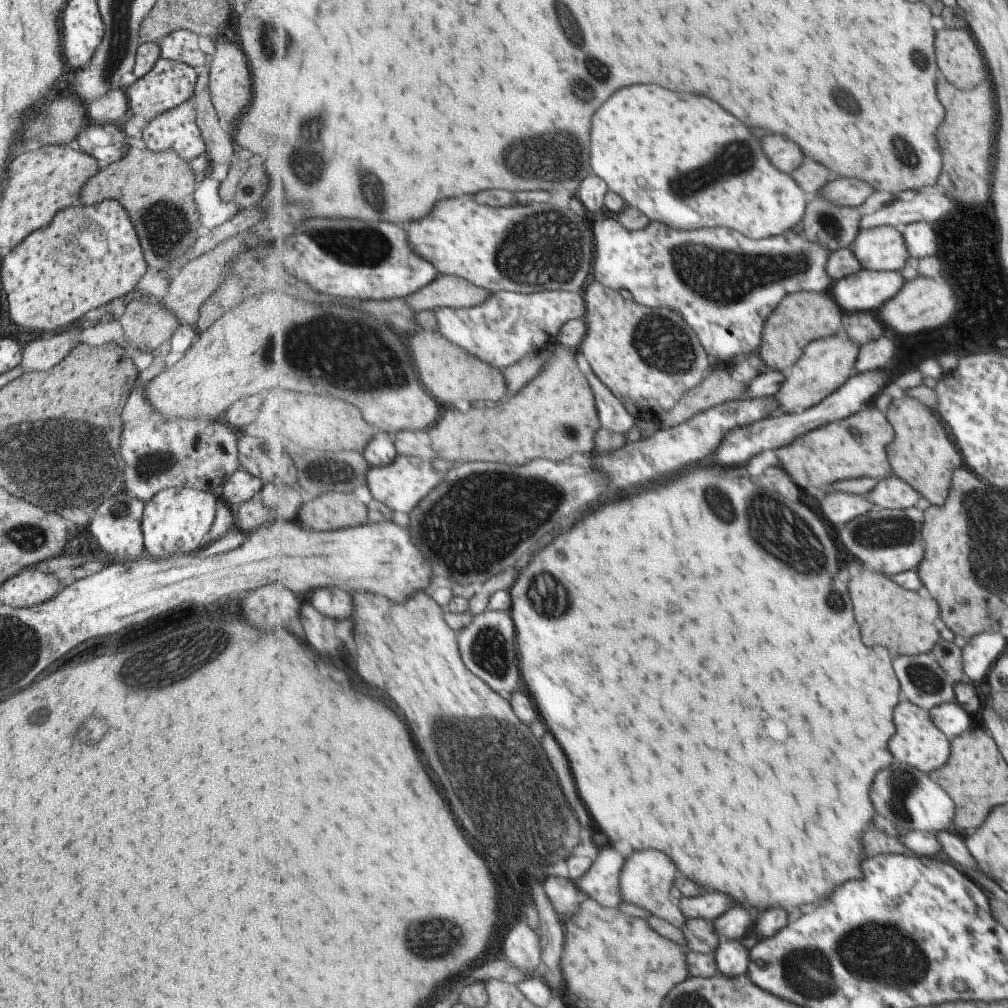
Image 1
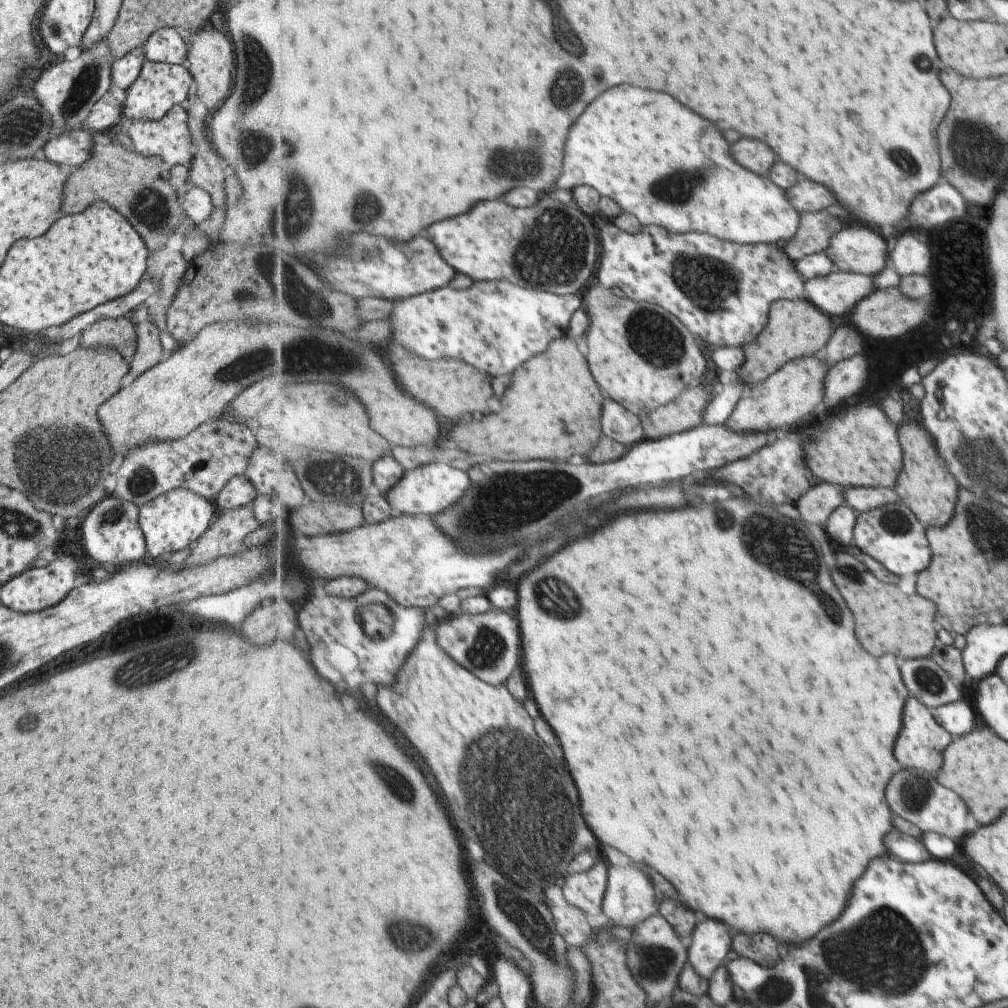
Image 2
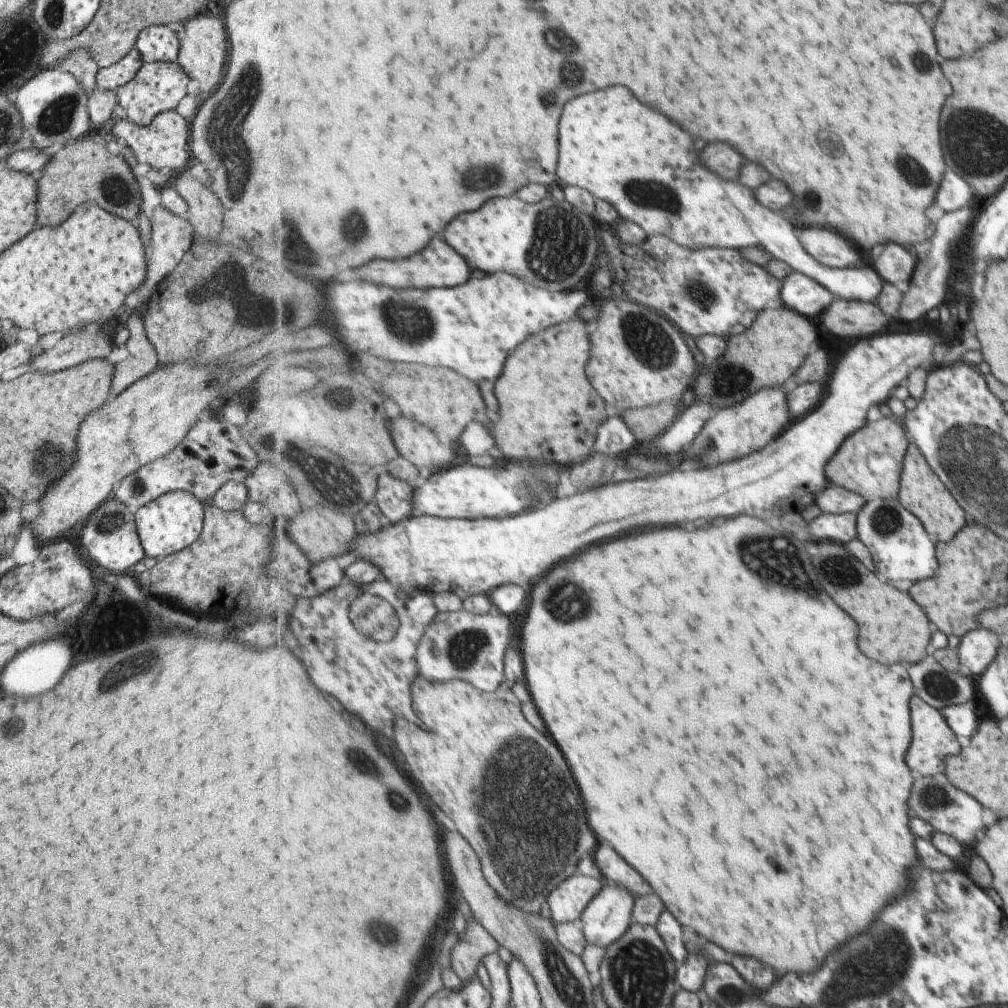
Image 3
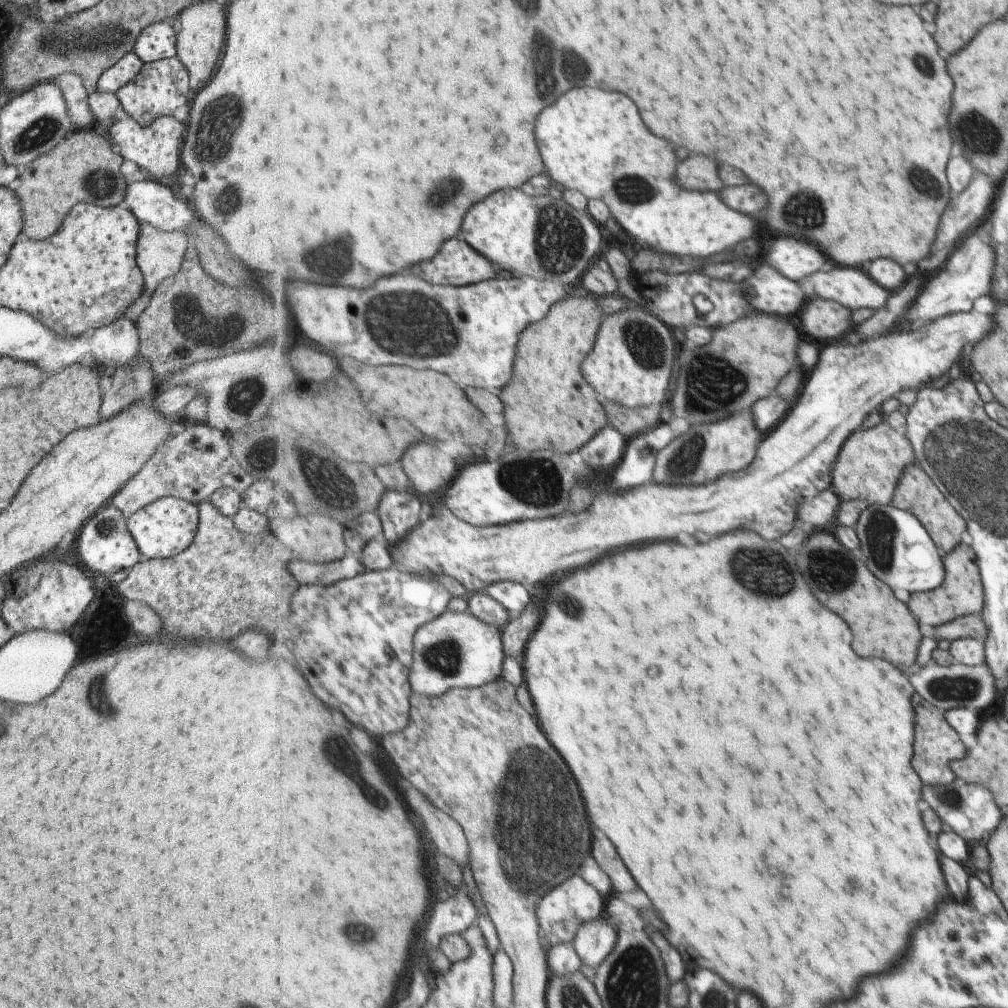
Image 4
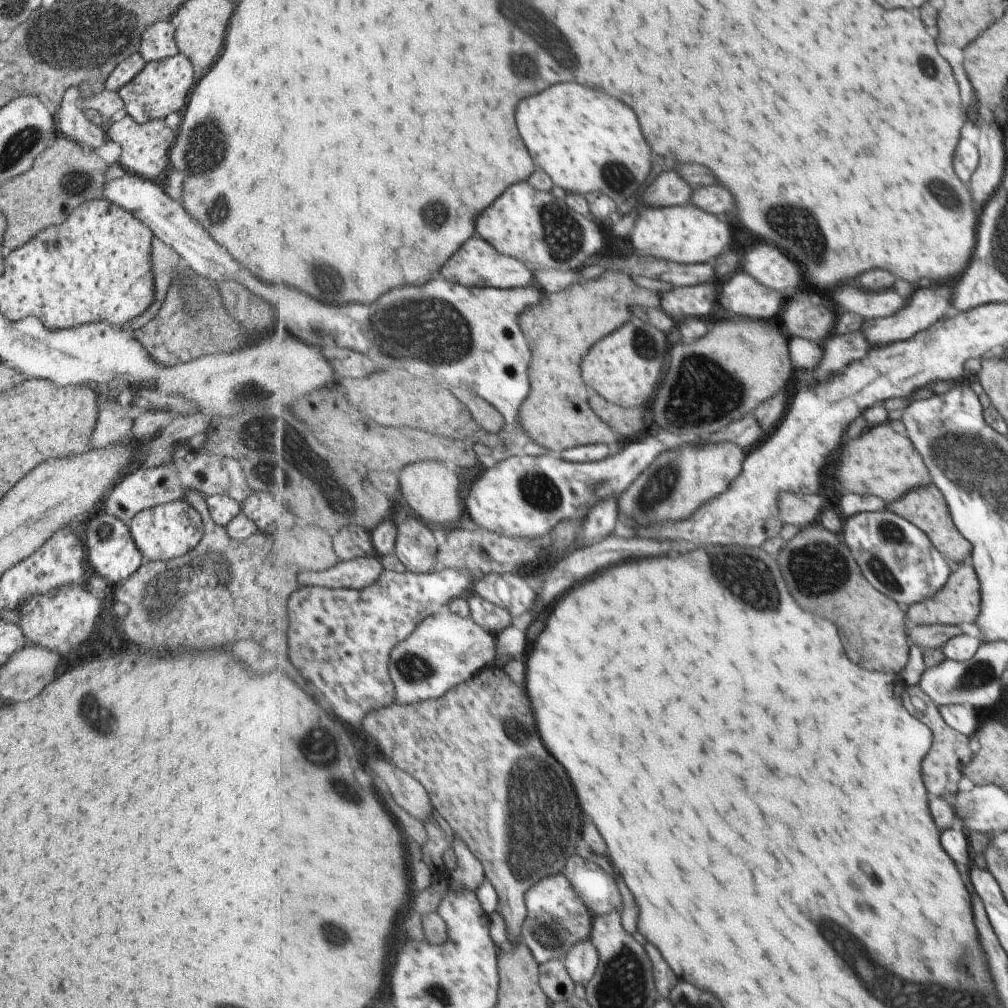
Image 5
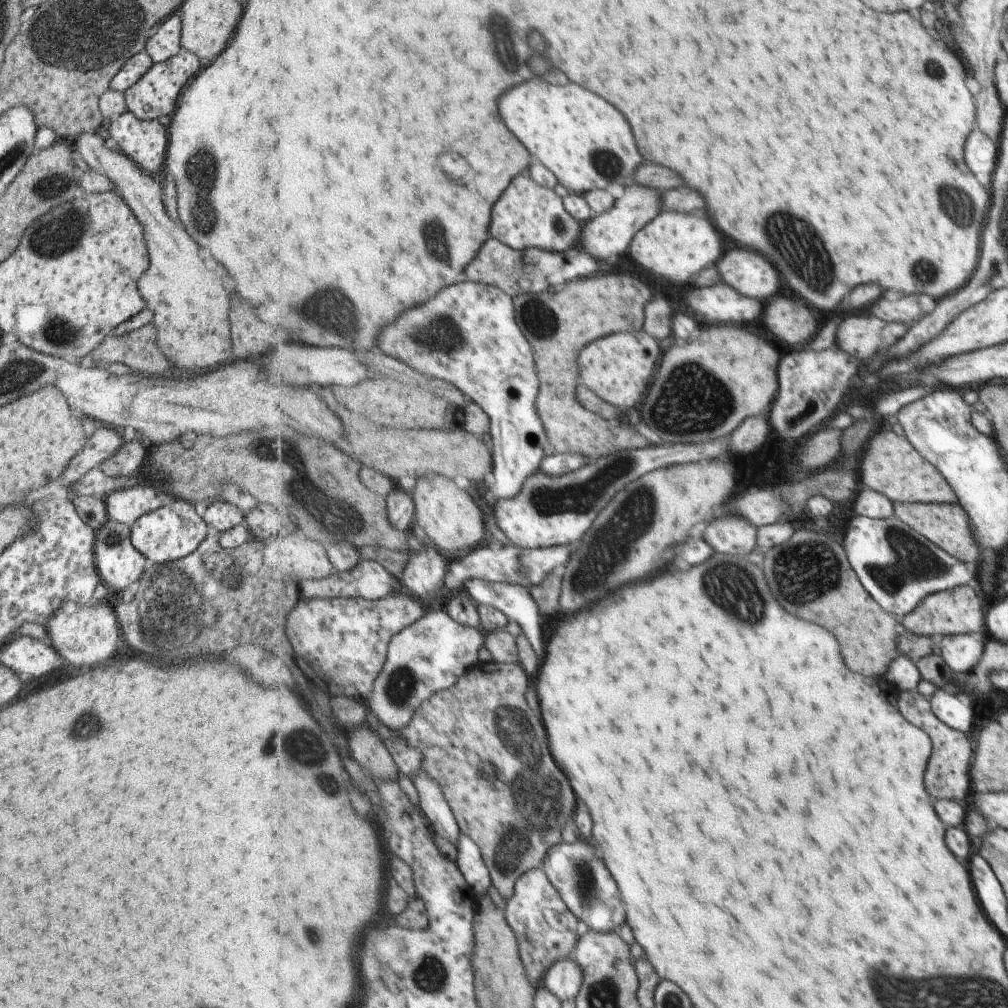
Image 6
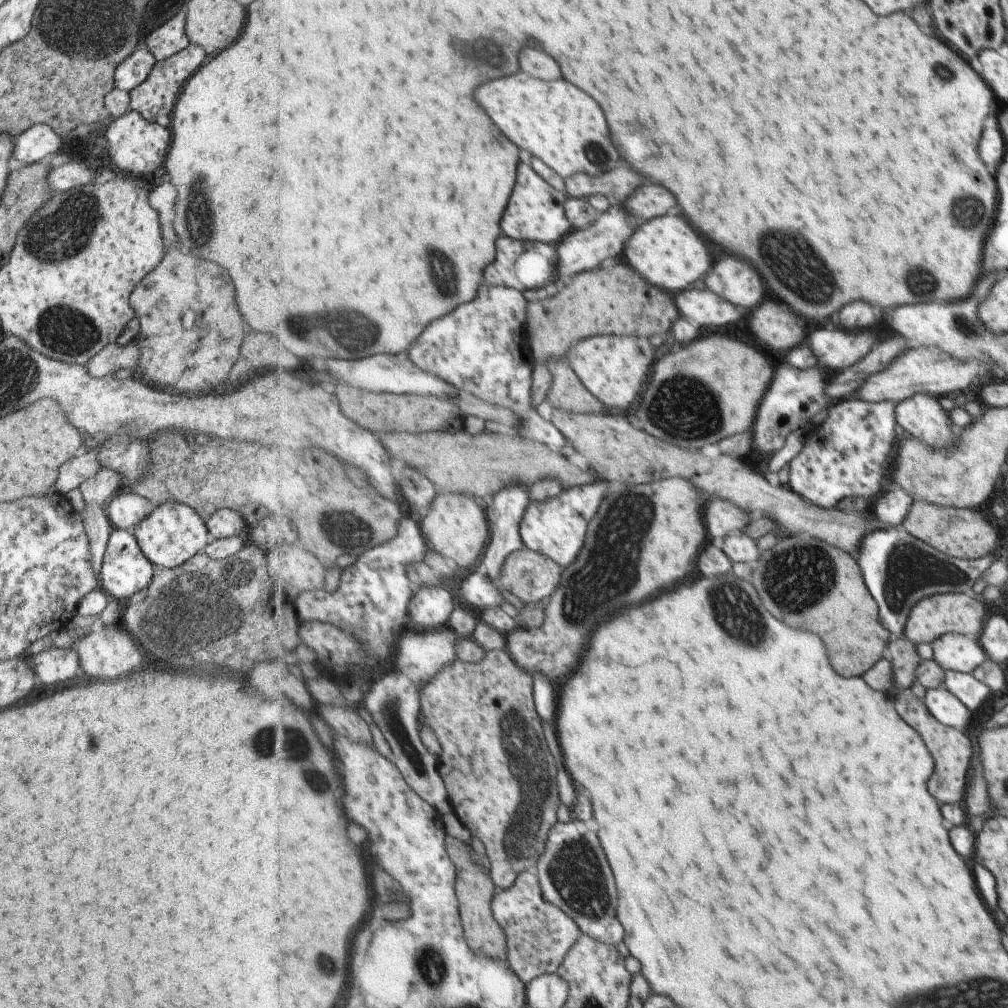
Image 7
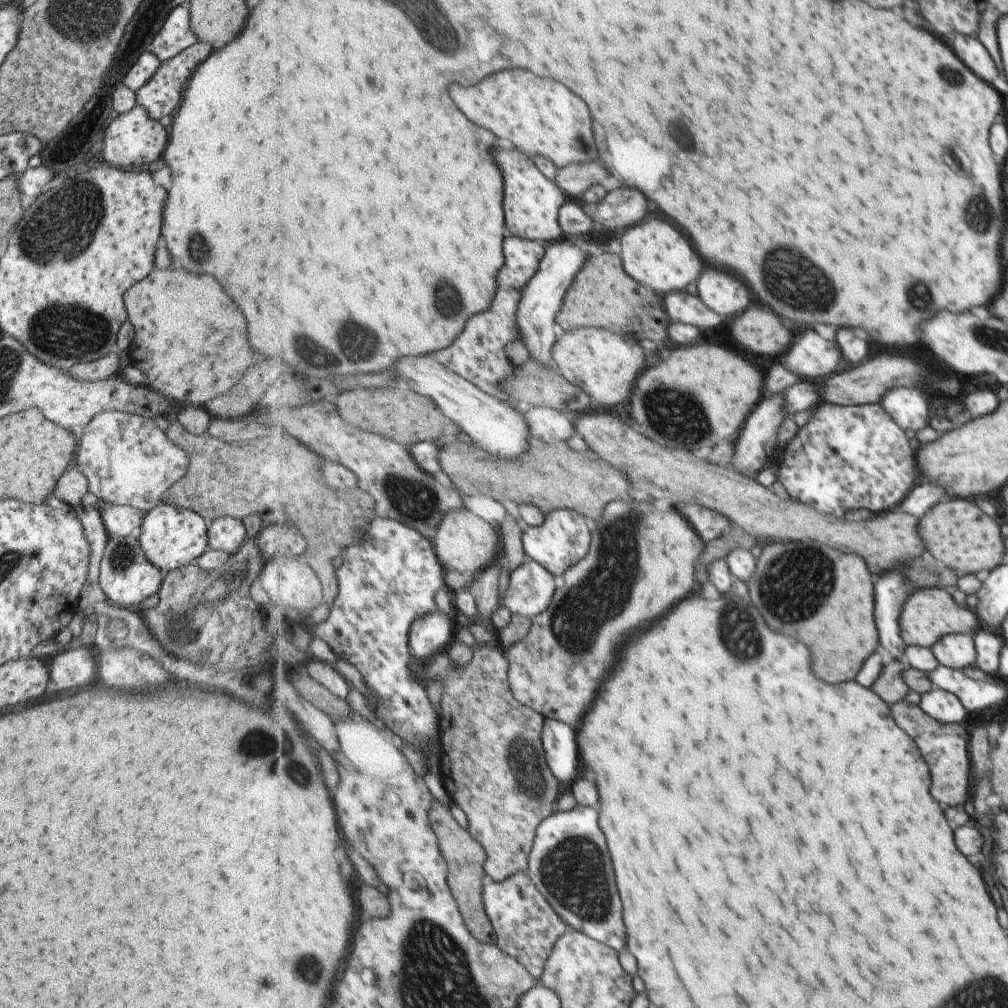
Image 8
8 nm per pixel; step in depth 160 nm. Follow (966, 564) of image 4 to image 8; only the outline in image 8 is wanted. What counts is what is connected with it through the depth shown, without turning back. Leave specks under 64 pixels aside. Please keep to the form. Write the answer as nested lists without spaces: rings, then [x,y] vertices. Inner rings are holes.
[[[929,587],[915,591],[908,598],[900,618],[902,635],[908,645],[929,647],[949,633],[973,633],[977,628],[977,618],[971,610],[955,604],[955,600],[944,589]]]

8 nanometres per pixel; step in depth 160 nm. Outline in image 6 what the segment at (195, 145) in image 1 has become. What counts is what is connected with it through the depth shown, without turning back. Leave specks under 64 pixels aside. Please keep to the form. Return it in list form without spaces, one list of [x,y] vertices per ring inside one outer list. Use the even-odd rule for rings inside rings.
[[[131,113],[120,114],[112,120],[107,134],[123,153],[145,173],[163,168],[166,149],[166,130],[157,119],[142,121]]]

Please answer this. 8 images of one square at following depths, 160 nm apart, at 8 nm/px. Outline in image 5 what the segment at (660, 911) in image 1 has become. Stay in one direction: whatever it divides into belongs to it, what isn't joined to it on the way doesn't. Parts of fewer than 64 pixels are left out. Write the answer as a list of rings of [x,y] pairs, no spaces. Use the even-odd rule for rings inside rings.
[[[591,938],[571,947],[565,958],[570,977],[577,983],[587,984],[598,972],[600,954]]]

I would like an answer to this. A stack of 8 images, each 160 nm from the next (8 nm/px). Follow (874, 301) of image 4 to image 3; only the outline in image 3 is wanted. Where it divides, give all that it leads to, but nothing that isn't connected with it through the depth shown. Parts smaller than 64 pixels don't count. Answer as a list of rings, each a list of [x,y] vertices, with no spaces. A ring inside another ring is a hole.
[[[611,86],[605,92],[597,90],[571,100],[559,124],[560,145],[558,170],[559,186],[587,188],[595,198],[603,198],[618,211],[621,219],[637,223],[647,236],[665,235],[679,245],[692,249],[725,247],[740,249],[763,244],[773,257],[788,262],[797,273],[803,273],[826,286],[837,299],[871,302],[883,290],[883,278],[878,270],[865,263],[862,266],[838,269],[819,262],[802,243],[801,230],[794,220],[783,218],[777,211],[763,206],[749,186],[741,181],[725,180],[711,172],[695,146],[695,138],[663,112],[643,104],[627,86]]]

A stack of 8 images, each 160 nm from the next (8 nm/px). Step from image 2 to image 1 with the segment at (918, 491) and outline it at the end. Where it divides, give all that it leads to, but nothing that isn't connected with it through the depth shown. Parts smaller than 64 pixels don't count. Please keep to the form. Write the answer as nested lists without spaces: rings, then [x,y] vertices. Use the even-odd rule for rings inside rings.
[[[909,396],[892,399],[886,415],[896,432],[888,449],[893,474],[919,489],[931,504],[943,505],[949,496],[950,481],[953,480],[951,472],[955,472],[961,464],[961,456],[951,444],[947,430],[943,430],[940,418],[925,404]]]

